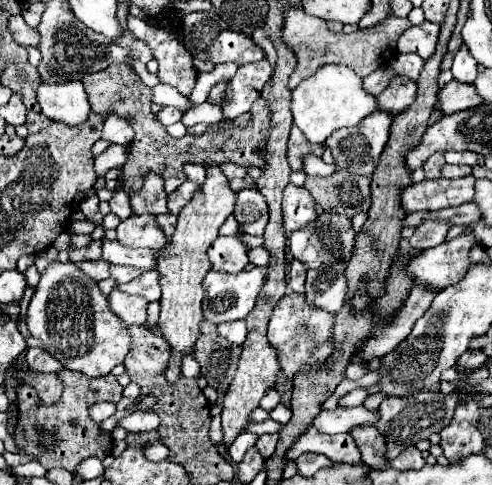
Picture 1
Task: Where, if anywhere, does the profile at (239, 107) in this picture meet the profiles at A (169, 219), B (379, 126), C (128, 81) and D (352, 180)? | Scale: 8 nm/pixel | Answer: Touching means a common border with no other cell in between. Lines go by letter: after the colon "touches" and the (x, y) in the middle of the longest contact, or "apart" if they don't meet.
A: apart
B: apart
C: touches (254, 103)
D: apart

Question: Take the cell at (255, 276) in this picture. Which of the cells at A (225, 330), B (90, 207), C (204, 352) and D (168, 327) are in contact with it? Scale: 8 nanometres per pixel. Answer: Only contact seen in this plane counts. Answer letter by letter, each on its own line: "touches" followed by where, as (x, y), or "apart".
A: touches (231, 320)
B: apart
C: touches (211, 322)
D: touches (203, 294)

